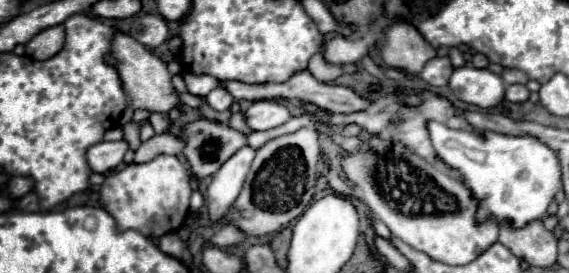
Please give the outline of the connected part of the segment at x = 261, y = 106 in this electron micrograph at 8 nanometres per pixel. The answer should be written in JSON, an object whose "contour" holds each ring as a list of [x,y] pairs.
{"contour":[[[258,100],[246,110],[246,124],[250,130],[270,130],[282,126],[288,118],[288,108],[274,100]]]}

